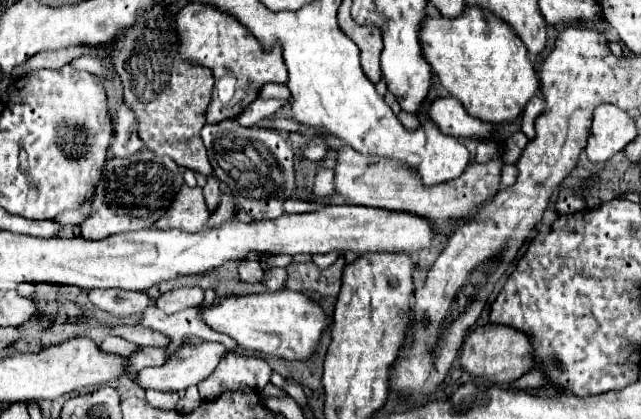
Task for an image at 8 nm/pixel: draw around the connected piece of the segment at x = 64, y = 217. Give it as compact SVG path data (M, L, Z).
M70 211L70 213L62 213L62 215L58 215L60 217L60 221L58 223L62 223L62 225L66 225L66 223L72 223L72 225L78 225L80 221L84 221L84 217L86 217L88 213L84 213L84 211Z

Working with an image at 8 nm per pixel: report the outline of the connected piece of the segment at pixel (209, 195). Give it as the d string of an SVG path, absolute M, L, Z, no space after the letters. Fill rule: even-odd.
M208 177L208 183L204 187L204 197L206 197L206 205L210 209L210 213L214 213L214 209L218 207L220 201L220 185L216 177Z

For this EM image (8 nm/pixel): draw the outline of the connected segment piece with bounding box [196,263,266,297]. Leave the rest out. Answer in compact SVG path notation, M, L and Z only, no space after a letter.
M224 263L214 273L206 273L196 277L196 285L206 289L214 289L218 297L226 295L248 295L248 293L262 293L266 291L264 283L244 283L238 277L238 263Z

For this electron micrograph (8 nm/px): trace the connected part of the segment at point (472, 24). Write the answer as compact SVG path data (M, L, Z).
M476 5L466 7L454 19L426 15L426 19L420 25L420 45L422 45L422 55L430 63L432 71L438 75L442 87L448 89L450 95L458 97L472 117L478 117L494 125L510 123L516 117L520 117L524 105L530 101L534 93L538 93L540 87L538 75L532 63L528 61L528 51L524 43L508 23L504 23L500 17L496 17L492 11L484 7L476 7Z

